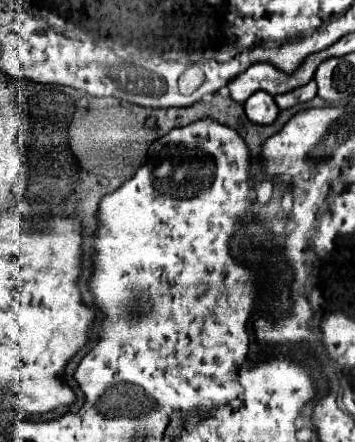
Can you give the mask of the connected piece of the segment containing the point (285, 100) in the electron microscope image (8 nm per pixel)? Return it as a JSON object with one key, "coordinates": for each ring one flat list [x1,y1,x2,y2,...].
{"coordinates":[[309,81,307,85,301,85,301,87,285,93,285,95,277,95,275,103,279,105,279,109,289,109,297,103,305,103,305,101,313,99,315,95,317,95,317,85,315,85,315,81]]}

